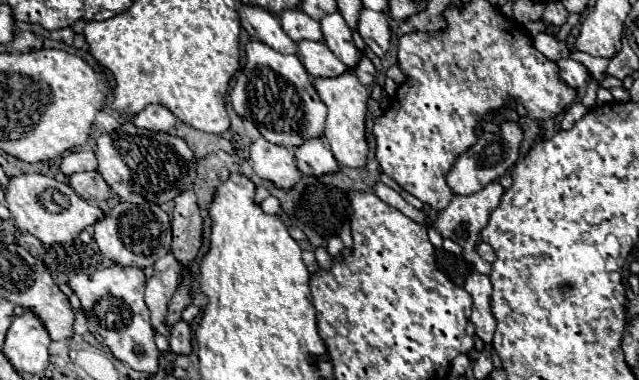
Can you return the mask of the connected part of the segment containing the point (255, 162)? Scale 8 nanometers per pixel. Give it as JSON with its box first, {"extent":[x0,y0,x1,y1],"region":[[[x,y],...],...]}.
{"extent":[250,138,302,190],"region":[[[258,138],[256,142],[252,142],[250,162],[252,162],[254,172],[260,178],[270,180],[274,186],[278,186],[282,190],[290,190],[302,178],[300,170],[296,168],[294,150],[274,146],[274,144],[266,142],[264,138]]]}

